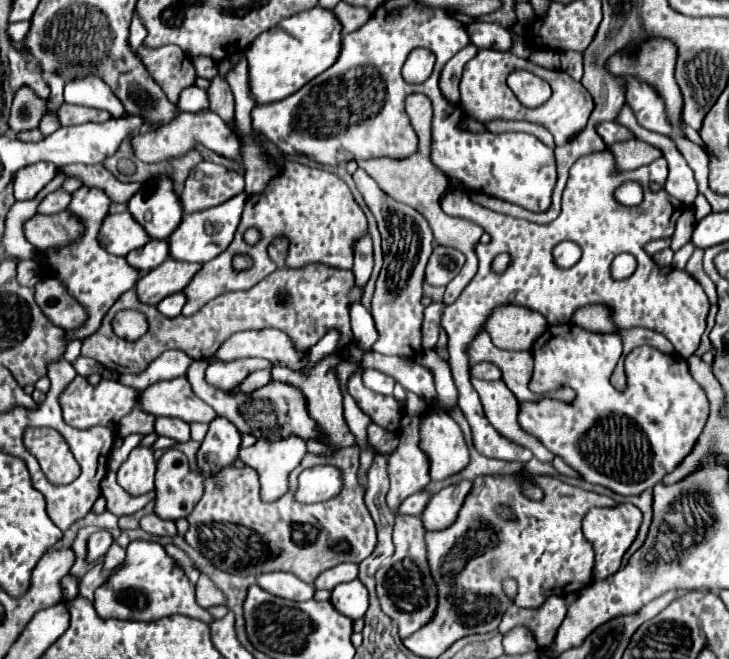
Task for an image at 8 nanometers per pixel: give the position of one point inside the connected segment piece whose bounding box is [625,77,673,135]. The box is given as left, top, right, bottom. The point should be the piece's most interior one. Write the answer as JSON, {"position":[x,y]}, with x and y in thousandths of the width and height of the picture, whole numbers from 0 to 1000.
{"position":[889,164]}

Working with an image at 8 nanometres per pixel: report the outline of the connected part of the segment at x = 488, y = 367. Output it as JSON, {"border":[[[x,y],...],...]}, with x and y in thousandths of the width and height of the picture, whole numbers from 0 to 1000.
{"border":[[[657,551],[657,554],[652,554],[646,560],[646,569],[654,572],[654,575],[671,575],[671,578],[687,575],[687,563],[676,551]]]}

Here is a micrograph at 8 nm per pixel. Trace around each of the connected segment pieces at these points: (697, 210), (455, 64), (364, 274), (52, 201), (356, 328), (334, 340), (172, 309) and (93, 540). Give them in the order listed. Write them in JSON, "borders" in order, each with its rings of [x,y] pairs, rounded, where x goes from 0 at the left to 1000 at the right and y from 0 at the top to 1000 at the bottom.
{"borders":[[[[957,294],[957,297],[955,299],[951,308],[951,316],[953,331],[956,335],[960,335],[967,328],[977,322],[975,313],[973,311],[971,305],[963,294]]],[[[641,68],[635,71],[605,108],[605,141],[610,144],[610,150],[630,150],[630,123],[632,123],[632,108],[638,102],[638,96],[654,83],[654,71],[652,68]]],[[[501,357],[492,372],[487,372],[487,402],[484,402],[484,414],[487,414],[487,426],[492,429],[492,436],[501,436],[506,420],[509,420],[509,408],[512,408],[512,378],[509,378],[509,360]]],[[[78,287],[75,293],[67,293],[56,308],[53,308],[53,323],[59,326],[70,326],[70,323],[81,323],[86,317],[92,317],[95,308],[95,293],[86,287]]],[[[494,458],[481,466],[480,493],[487,519],[491,522],[492,516],[497,530],[508,531],[520,513],[520,505],[509,475]]],[[[451,502],[440,517],[438,524],[432,524],[427,533],[424,533],[424,548],[416,560],[424,560],[424,557],[432,557],[432,551],[440,548],[440,542],[446,545],[449,539],[460,536],[460,524],[465,520],[465,505],[462,502]]],[[[240,445],[240,448],[229,451],[229,454],[224,454],[224,457],[215,463],[215,469],[218,469],[226,481],[243,481],[243,478],[248,475],[251,463],[254,463],[254,448],[251,448],[251,445]]],[[[145,804],[126,810],[125,815],[119,818],[119,848],[117,848],[117,851],[119,851],[119,854],[130,854],[139,842],[147,839],[152,821],[156,821],[156,818]]]]}

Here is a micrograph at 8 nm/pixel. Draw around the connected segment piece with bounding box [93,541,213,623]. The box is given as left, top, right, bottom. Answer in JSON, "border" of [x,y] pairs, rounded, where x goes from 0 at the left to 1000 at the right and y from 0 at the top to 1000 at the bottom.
{"border":[[[180,821],[174,830],[174,845],[166,860],[150,873],[130,897],[130,924],[136,936],[150,939],[180,939],[180,942],[207,942],[232,933],[257,933],[273,942],[289,942],[284,924],[273,921],[267,912],[267,891],[259,885],[254,869],[229,845],[218,824]]]}

